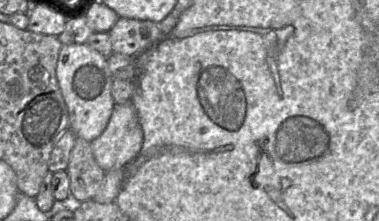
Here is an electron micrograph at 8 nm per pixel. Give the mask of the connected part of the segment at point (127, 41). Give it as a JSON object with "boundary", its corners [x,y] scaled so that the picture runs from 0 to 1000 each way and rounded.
{"boundary":[[[314,77],[285,145],[298,240],[359,253],[425,163],[417,104]]]}

